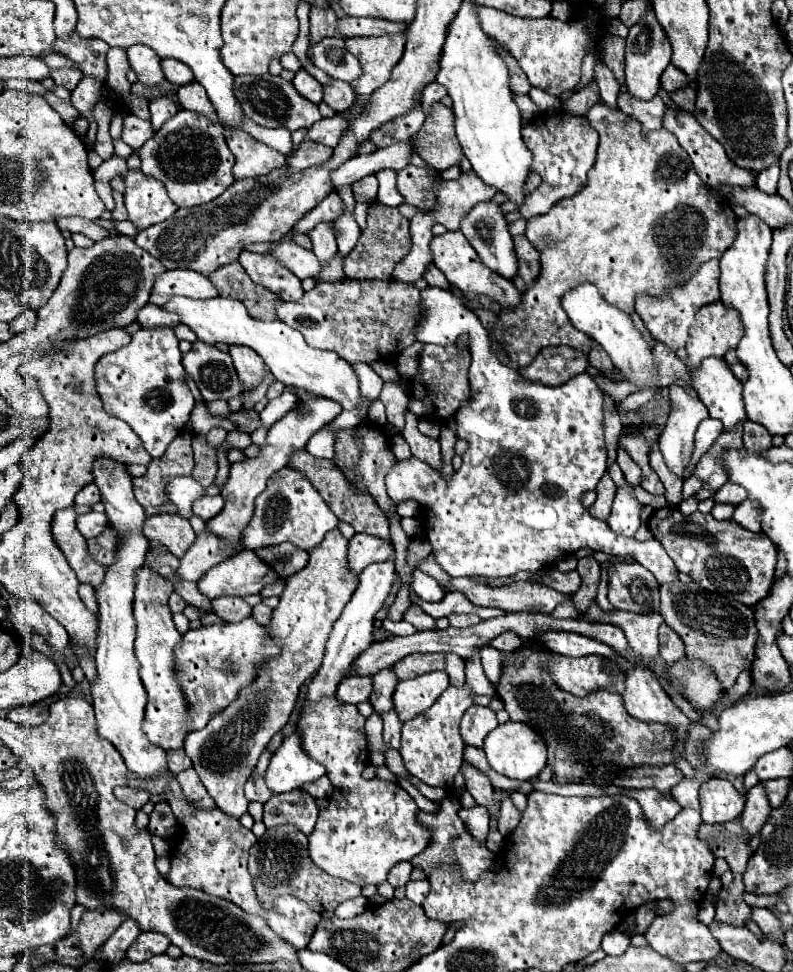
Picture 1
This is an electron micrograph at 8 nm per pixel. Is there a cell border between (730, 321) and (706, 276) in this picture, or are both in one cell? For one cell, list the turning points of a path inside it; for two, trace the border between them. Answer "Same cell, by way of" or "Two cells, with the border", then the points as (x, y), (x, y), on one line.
Two cells, with the border (685, 348), (689, 340), (689, 329), (694, 323), (696, 312), (699, 312), (702, 306), (707, 306), (720, 299)

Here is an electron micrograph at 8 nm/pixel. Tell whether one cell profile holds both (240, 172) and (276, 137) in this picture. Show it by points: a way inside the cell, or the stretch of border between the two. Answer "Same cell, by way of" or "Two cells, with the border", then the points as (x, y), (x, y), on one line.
Two cells, with the border (241, 129), (244, 129), (244, 132), (247, 132), (252, 138), (262, 141), (262, 144), (266, 144), (266, 146), (281, 152), (287, 157)

